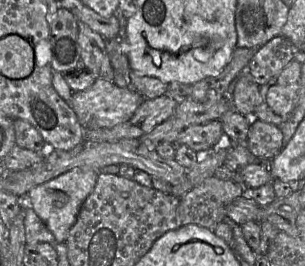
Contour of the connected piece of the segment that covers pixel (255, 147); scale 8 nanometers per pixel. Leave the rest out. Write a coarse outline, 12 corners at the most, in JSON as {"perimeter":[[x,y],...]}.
{"perimeter":[[253,118],[247,148],[272,160],[283,148],[280,126]]}

